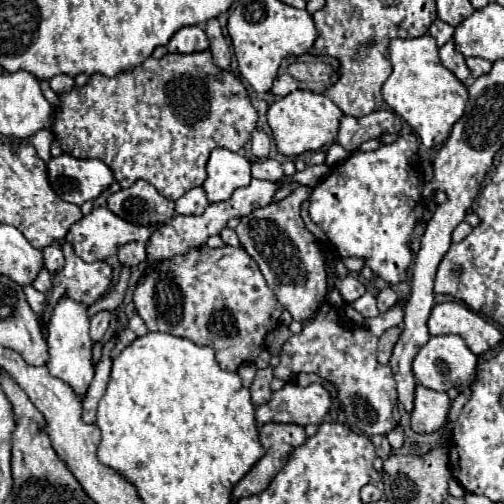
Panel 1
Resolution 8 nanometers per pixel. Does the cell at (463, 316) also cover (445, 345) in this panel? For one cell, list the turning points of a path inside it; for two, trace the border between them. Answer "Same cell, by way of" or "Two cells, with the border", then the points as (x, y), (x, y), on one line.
Two cells, with the border (432, 337), (449, 334), (460, 336), (467, 345), (467, 348), (479, 358)

